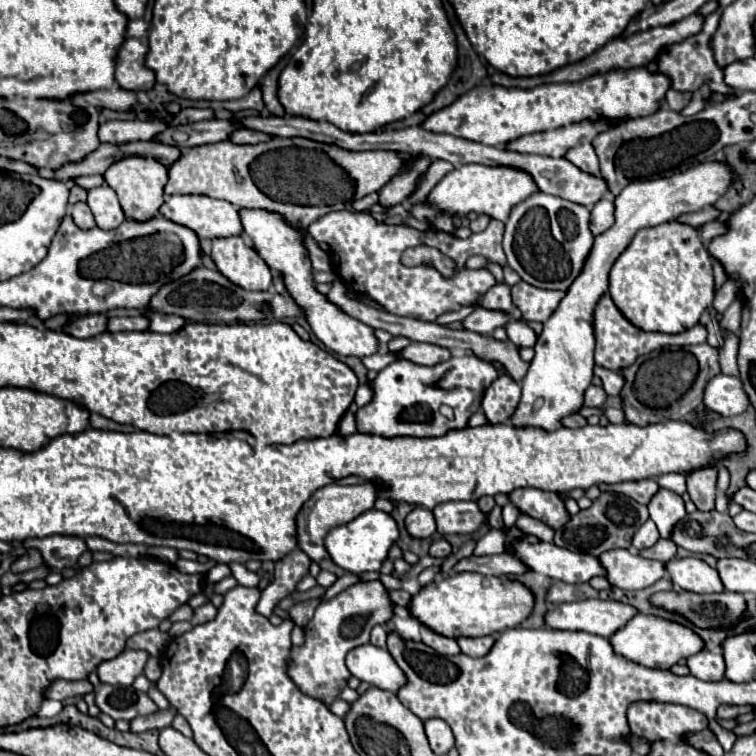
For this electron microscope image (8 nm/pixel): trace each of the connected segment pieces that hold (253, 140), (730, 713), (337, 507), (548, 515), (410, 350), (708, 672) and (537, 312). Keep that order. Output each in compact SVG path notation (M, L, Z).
M238 128L230 134L230 142L234 144L258 144L258 142L266 142L270 140L272 136L268 134L262 134L262 132L254 132L254 130L246 130L246 128Z
M720 706L718 708L718 716L720 718L736 718L736 716L752 712L752 710L754 710L752 706Z
M362 482L356 486L340 486L340 484L328 484L324 488L318 488L300 508L298 516L296 516L296 542L298 548L308 554L310 560L320 562L324 558L328 558L328 552L324 548L324 536L328 534L330 528L340 526L340 524L348 524L350 520L354 520L356 516L364 514L366 510L374 508L374 502L378 500L380 492L386 490L388 486L384 484L376 484L376 482Z
M518 488L516 492L508 494L508 500L522 514L528 514L548 524L552 530L562 528L570 520L564 500L556 492L540 492L538 488Z
M410 342L410 344L402 350L402 358L412 360L412 362L422 364L422 366L434 366L434 364L440 364L440 362L452 358L452 354L450 354L448 348L442 348L442 346L436 346L436 344Z
M700 650L698 654L688 658L690 674L704 682L718 682L724 678L724 658L722 654L714 654L708 650Z
M520 282L512 286L512 302L522 312L522 320L526 322L546 322L552 312L558 308L564 292L560 290L542 290Z

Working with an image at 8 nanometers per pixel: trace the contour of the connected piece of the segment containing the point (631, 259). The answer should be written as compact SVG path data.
M676 220L640 230L632 244L620 254L610 270L610 296L616 308L630 320L636 328L646 332L664 332L664 334L680 334L692 328L702 312L712 306L714 298L714 276L712 276L712 258L698 238L696 228L688 224L680 224Z

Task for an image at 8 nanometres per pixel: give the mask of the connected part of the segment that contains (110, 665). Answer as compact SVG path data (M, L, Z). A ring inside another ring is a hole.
M124 650L120 656L98 666L98 678L106 684L130 686L142 674L146 660L148 652L144 650Z

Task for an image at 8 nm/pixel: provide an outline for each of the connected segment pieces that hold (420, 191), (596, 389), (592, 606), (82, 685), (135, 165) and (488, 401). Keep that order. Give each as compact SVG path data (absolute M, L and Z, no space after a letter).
M432 160L430 168L428 168L428 172L426 172L426 176L424 176L424 180L420 180L416 192L406 200L406 204L416 204L416 202L424 204L428 192L431 192L432 188L434 188L452 168L454 168L454 166L448 164L446 160Z
M590 386L586 390L586 398L584 398L584 406L602 406L606 402L608 394L604 392L602 386Z
M582 600L570 604L550 604L544 622L554 630L578 630L610 638L632 616L636 616L636 610L622 602Z
M54 680L48 686L48 692L44 692L44 696L60 696L60 700L64 700L64 698L70 698L70 696L78 696L80 692L86 694L86 690L94 690L88 680L80 680L80 682Z
M124 158L116 164L112 164L106 172L104 172L104 180L110 188L114 188L114 192L118 194L122 212L128 220L136 220L136 222L146 222L150 218L156 216L156 212L160 210L160 206L164 204L164 186L168 182L168 170L152 158Z
M500 374L484 394L482 408L492 424L508 422L520 402L520 384L508 374Z

